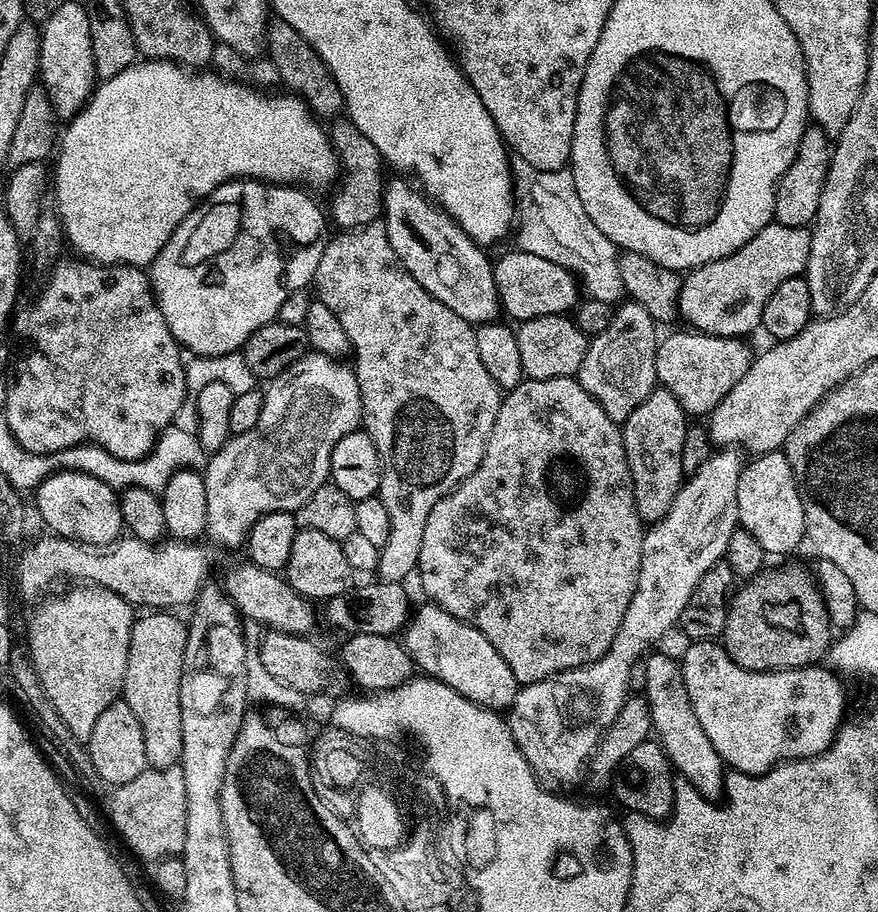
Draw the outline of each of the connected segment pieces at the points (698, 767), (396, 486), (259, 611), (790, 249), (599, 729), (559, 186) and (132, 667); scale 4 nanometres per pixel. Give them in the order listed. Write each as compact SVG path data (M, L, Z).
M652 650L647 653L643 666L646 670L646 686L642 695L648 699L655 739L664 747L673 769L688 780L694 790L708 800L719 801L724 794L726 765L714 750L714 742L706 738L706 730L702 730L698 714L694 714L694 706L686 690L686 678L682 678L680 660L661 650Z
M373 222L364 227L352 231L340 230L337 236L325 243L322 250L322 258L318 258L318 270L314 281L314 292L318 299L342 322L342 330L346 330L346 338L351 355L356 355L354 371L356 381L360 383L360 397L362 398L362 428L374 442L374 446L380 455L380 491L378 493L382 502L386 502L386 510L390 510L390 538L380 547L380 567L378 569L379 579L399 584L407 581L408 575L416 572L418 562L418 550L422 550L422 534L426 531L426 518L430 518L430 510L447 492L457 488L460 483L482 462L484 451L487 448L487 440L490 438L491 430L494 428L495 418L498 416L502 399L502 390L490 378L486 366L482 364L482 358L478 356L478 342L476 341L476 328L466 323L454 310L442 306L438 298L434 298L414 278L407 270L400 265L398 254L394 254L394 246L390 246L390 238L386 234L386 226L383 222Z
M251 562L243 563L229 570L223 584L241 617L256 619L261 626L295 636L311 633L311 628L316 624L316 616L318 620L317 609L316 612L312 609L313 601L290 587L283 575L268 572Z
M775 222L767 224L765 228L758 230L758 234L754 234L754 238L750 238L750 242L746 242L746 246L734 250L734 254L718 258L714 262L706 262L691 269L683 277L680 285L679 315L685 316L695 331L706 332L709 336L747 337L747 332L761 327L762 310L766 310L770 294L774 294L774 290L778 290L778 286L786 282L786 278L804 276L807 273L811 245L812 234L808 228L782 226Z
M724 448L709 456L707 462L681 485L670 510L662 519L655 521L645 533L638 586L635 588L630 605L626 608L622 625L618 626L618 634L614 634L614 642L608 653L589 664L555 672L554 675L542 678L533 684L525 684L522 690L517 691L506 716L508 727L512 729L514 742L522 750L526 762L530 762L541 784L545 786L572 784L580 775L580 779L585 775L586 765L600 744L601 738L604 737L605 730L620 717L622 706L630 695L627 683L623 679L611 680L604 673L604 667L609 664L612 668L633 668L638 663L638 658L643 657L659 643L668 628L679 623L682 610L693 596L698 582L708 569L712 569L725 557L730 536L739 527L737 490L744 462L735 452L737 452L735 449Z
M519 158L513 159L510 167L518 168L523 180L529 181L533 199L537 201L543 226L540 231L540 244L544 244L544 258L546 256L560 256L560 260L564 260L564 268L568 269L569 272L588 277L588 283L585 284L584 288L591 299L615 305L625 295L618 249L615 244L610 242L610 238L606 238L606 234L602 234L602 230L598 230L598 226L590 218L590 214L586 212L586 206L582 206L582 198L578 198L571 171L540 172Z
M152 610L135 621L130 634L130 650L126 658L126 674L122 699L128 703L130 710L138 717L142 726L142 738L146 741L146 758L153 768L175 768L179 765L182 754L182 702L180 701L180 683L186 654L187 623L172 616L168 610Z

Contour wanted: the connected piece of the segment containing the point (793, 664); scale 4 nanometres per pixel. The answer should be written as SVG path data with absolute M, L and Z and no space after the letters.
M776 566L764 568L769 576L761 576L754 585L747 582L737 587L731 604L728 605L728 617L724 627L722 643L730 658L738 666L751 672L780 672L783 668L807 668L823 661L834 638L827 632L827 620L820 597L816 596L807 577L796 575L789 566L778 569Z

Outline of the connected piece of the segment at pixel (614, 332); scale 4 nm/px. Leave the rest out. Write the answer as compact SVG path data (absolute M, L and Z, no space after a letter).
M635 302L621 303L612 313L612 325L591 337L588 353L578 373L580 384L601 404L610 418L627 421L628 415L657 387L657 321Z

